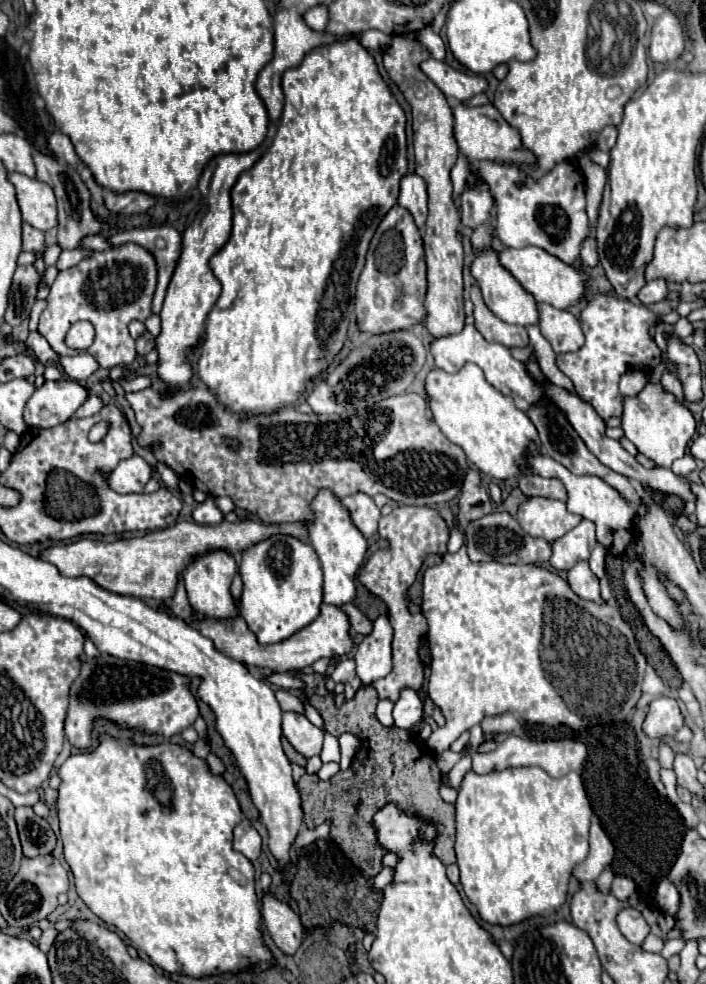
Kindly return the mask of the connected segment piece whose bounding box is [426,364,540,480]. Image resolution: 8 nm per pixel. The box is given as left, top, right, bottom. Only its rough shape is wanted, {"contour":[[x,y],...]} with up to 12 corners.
{"contour":[[476,364],[426,376],[432,418],[490,478],[518,476],[530,418]]}

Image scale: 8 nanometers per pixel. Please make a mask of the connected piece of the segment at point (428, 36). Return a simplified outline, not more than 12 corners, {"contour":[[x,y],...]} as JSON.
{"contour":[[430,26],[422,28],[418,38],[432,58],[446,58],[446,46]]}

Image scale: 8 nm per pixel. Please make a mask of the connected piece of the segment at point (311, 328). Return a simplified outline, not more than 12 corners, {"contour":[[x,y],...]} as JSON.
{"contour":[[360,34],[282,76],[200,380],[294,404],[346,340],[406,114]]}

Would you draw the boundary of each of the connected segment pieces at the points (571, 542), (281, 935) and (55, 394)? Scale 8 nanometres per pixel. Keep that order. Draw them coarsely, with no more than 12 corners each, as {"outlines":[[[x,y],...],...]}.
{"outlines":[[[582,520],[552,542],[550,564],[568,570],[588,560],[596,526]],[[260,874],[262,916],[274,944],[294,956],[304,928],[288,904],[266,888],[270,876]],[[46,380],[26,402],[26,426],[70,420],[88,390],[76,380]]]}

